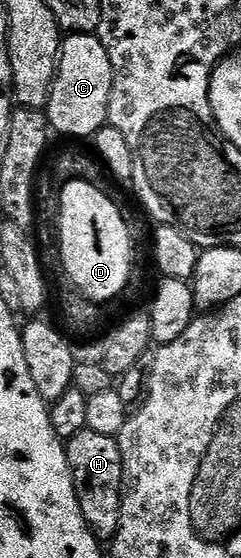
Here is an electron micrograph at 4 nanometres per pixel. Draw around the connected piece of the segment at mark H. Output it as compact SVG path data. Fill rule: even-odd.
M82 430L77 436L66 439L67 459L81 504L81 512L87 527L100 540L114 538L121 524L121 500L123 499L123 461L118 437L110 438L101 432Z

